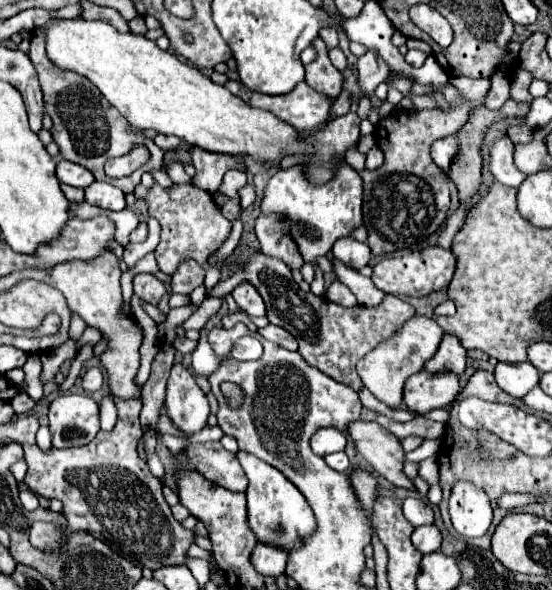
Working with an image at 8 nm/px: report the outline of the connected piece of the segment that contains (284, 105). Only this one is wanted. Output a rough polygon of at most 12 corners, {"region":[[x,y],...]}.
{"region":[[228,80],[234,96],[274,112],[300,134],[330,114],[330,98],[300,82],[280,96],[250,92]]}

